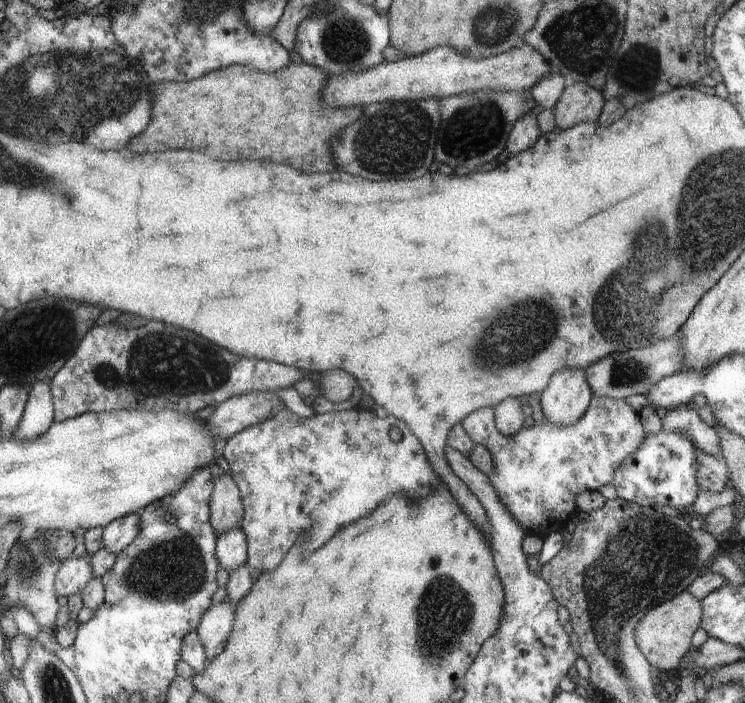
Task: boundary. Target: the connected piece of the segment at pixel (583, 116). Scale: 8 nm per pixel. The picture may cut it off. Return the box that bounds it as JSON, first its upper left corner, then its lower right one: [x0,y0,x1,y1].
[555,84,605,130]

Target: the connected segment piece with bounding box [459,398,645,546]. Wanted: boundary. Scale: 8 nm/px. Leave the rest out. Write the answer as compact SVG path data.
M593 398L587 412L573 424L573 426L557 426L551 424L547 418L541 422L527 422L515 436L503 436L495 426L495 412L493 408L479 408L469 414L463 422L459 422L475 446L483 446L489 450L491 458L495 460L495 472L489 476L499 500L509 508L515 520L527 530L527 534L535 534L543 538L549 546L555 542L559 530L565 528L567 516L575 510L573 496L579 492L595 492L599 486L611 484L615 470L619 464L631 456L639 444L645 440L645 432L639 424L639 412L631 408L625 400L611 400L611 398Z

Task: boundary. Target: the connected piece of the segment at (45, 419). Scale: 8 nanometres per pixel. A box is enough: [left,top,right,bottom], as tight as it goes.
[13,380,55,440]

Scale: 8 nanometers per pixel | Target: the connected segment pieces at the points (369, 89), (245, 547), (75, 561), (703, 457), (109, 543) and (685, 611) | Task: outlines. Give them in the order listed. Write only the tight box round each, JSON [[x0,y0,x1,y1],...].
[[325,44,553,108],[219,528,249,572],[57,550,95,596],[697,452,729,494],[103,510,145,554],[635,592,703,672]]

